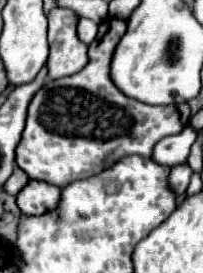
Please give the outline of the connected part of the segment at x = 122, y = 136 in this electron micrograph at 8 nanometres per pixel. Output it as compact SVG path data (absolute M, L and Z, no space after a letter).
M108 18L98 26L98 36L96 40L88 46L88 64L86 68L82 68L80 72L76 72L74 76L64 76L58 80L48 80L30 100L28 106L28 116L26 116L26 128L22 132L22 140L16 148L16 164L30 176L36 180L46 180L58 188L74 182L74 180L82 180L88 178L92 174L98 174L104 170L104 158L116 148L122 146L122 154L130 154L130 150L134 150L136 154L142 156L152 156L152 148L158 140L162 140L164 136L170 134L178 134L182 132L182 128L186 126L186 118L182 116L182 112L178 110L178 106L148 106L142 104L138 100L132 100L128 96L124 96L114 82L110 80L110 62L112 62L112 54L114 48L118 44L118 40L122 38L122 32L126 32L126 22L118 20L118 18Z

